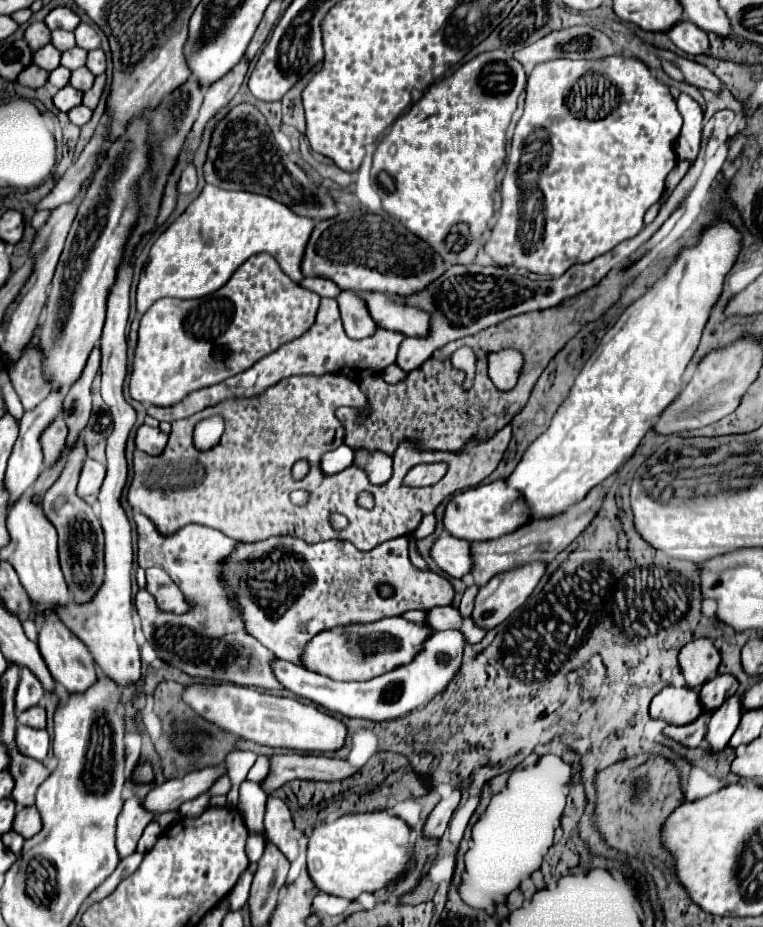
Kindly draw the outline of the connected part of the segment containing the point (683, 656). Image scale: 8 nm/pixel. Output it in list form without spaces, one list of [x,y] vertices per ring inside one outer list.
[[[707,637],[687,643],[679,653],[679,665],[689,687],[701,687],[707,679],[711,679],[717,673],[719,663],[721,653]]]

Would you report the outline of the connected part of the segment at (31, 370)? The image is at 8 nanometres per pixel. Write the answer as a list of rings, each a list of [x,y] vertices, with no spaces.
[[[35,345],[27,347],[23,357],[9,367],[9,377],[25,409],[37,407],[49,395],[49,383],[41,379],[41,355],[37,355]]]

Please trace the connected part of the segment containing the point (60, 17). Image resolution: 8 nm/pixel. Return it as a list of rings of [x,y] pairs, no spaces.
[[[55,7],[53,11],[47,13],[45,17],[45,25],[53,31],[53,29],[65,29],[65,31],[73,31],[73,27],[77,27],[79,17],[67,9],[67,7]]]

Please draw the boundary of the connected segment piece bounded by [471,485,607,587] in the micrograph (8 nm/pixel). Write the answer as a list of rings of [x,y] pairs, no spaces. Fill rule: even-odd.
[[[603,485],[593,487],[579,503],[575,503],[573,507],[567,507],[563,513],[559,515],[551,515],[551,517],[541,517],[533,523],[527,523],[523,527],[519,527],[517,531],[493,539],[493,541],[483,541],[483,543],[471,543],[471,555],[475,559],[475,567],[473,567],[473,583],[477,583],[479,587],[483,587],[493,575],[507,571],[509,567],[517,567],[521,563],[533,561],[533,559],[545,559],[545,561],[553,561],[553,557],[557,553],[561,553],[577,535],[581,535],[581,531],[585,531],[589,527],[589,523],[595,519],[595,515],[601,509],[601,503],[605,499],[607,489]]]

